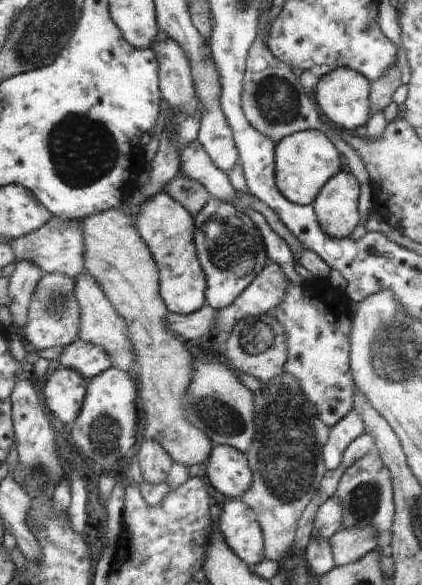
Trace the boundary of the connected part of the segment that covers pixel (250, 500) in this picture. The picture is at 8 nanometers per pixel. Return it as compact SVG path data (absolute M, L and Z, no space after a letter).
M283 370L283 374L273 376L270 382L263 382L263 384L265 388L253 394L255 436L247 454L244 454L253 473L253 482L247 492L237 496L237 500L247 504L255 513L255 518L263 533L265 559L279 562L285 556L285 552L292 548L301 514L305 512L313 495L320 490L327 469L323 460L323 444L327 444L330 428L317 418L315 406L309 402L309 398L301 390L301 384L295 380L291 372Z

